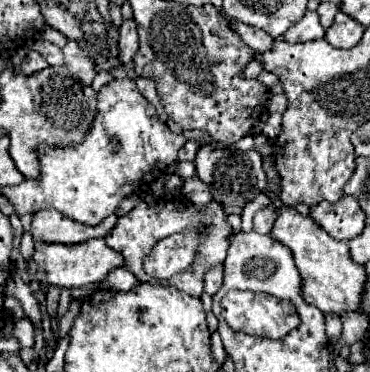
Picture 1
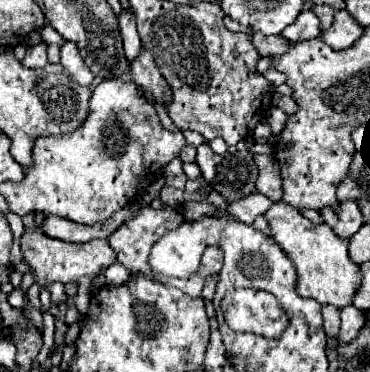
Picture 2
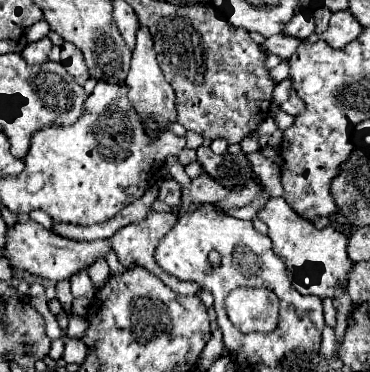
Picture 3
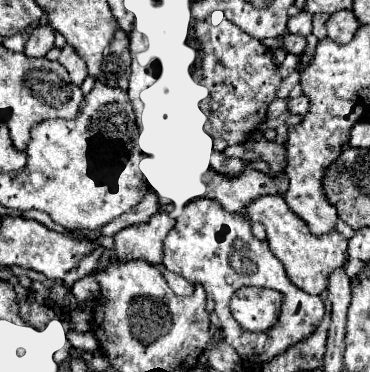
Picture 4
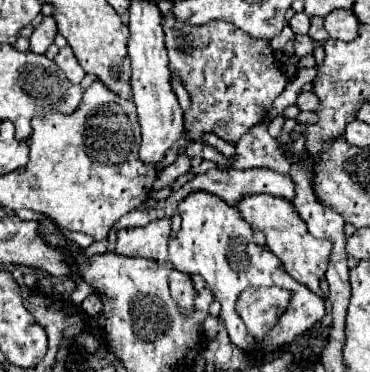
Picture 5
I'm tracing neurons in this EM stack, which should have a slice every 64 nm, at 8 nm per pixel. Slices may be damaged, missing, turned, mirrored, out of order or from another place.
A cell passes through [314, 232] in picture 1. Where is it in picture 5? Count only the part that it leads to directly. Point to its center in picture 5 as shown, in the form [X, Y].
[307, 259]

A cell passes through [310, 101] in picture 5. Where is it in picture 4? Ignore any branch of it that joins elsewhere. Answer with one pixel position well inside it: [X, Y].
[301, 105]

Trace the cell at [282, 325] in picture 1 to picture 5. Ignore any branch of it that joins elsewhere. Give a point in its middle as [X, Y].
[259, 308]

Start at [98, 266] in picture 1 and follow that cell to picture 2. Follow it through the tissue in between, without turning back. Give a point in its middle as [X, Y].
[52, 260]

